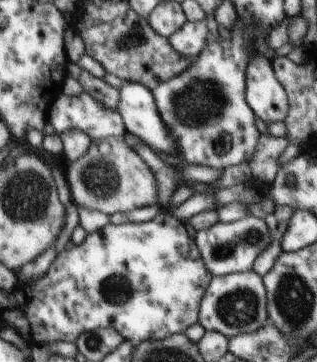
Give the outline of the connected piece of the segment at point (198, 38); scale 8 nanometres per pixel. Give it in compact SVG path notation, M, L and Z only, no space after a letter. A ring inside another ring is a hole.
M187 21L168 39L173 48L182 55L195 59L210 39L208 24L203 21Z

